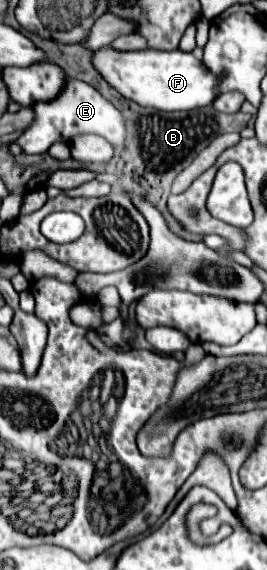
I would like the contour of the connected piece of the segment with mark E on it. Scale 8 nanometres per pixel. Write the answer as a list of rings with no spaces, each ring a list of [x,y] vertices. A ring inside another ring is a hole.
[[[66,79],[64,91],[56,99],[40,101],[40,103],[34,103],[32,107],[36,111],[36,119],[34,119],[32,127],[16,139],[16,143],[22,147],[24,153],[46,153],[52,143],[56,143],[56,141],[68,143],[74,135],[80,135],[80,133],[102,135],[104,139],[108,139],[114,145],[116,151],[124,147],[126,129],[124,129],[122,113],[116,111],[116,107],[110,101],[106,101],[92,85],[88,85],[84,81]]]

